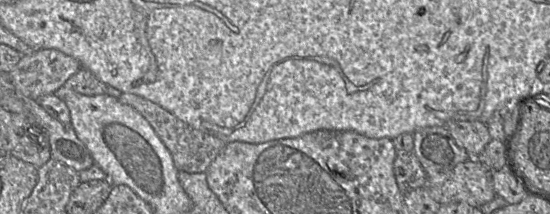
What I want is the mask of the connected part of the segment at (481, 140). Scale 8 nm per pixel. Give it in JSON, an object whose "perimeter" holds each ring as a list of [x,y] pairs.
{"perimeter":[[[480,120],[450,121],[446,128],[456,144],[465,149],[470,157],[477,158],[492,140],[486,124]]]}

